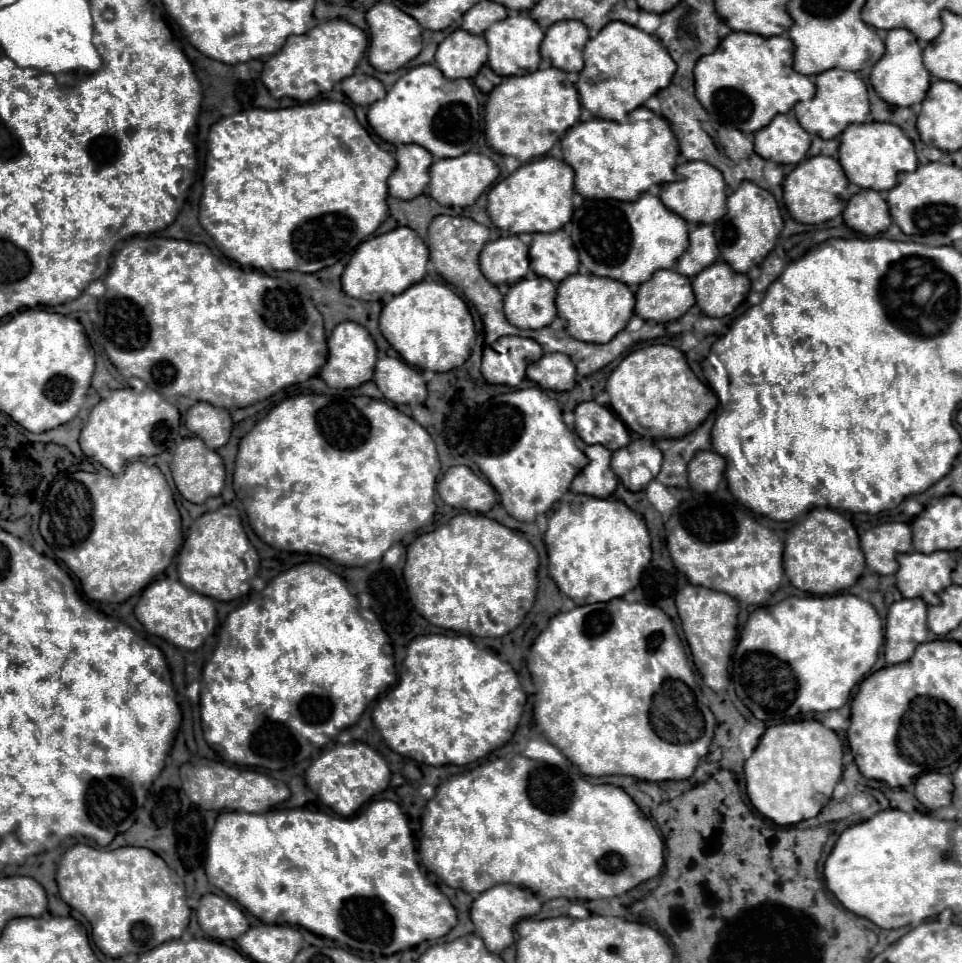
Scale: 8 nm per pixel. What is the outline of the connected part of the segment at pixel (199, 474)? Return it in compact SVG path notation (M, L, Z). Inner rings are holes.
M186 437L174 451L172 463L170 463L170 471L174 477L174 483L180 491L180 495L192 503L204 503L208 497L216 497L220 495L222 487L224 487L224 463L222 457L208 449L200 437Z

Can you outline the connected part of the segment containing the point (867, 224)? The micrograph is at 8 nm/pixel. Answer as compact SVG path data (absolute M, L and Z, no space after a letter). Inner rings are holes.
M862 189L860 193L852 195L842 217L850 229L868 237L884 233L892 223L888 203L880 197L878 191L872 189Z

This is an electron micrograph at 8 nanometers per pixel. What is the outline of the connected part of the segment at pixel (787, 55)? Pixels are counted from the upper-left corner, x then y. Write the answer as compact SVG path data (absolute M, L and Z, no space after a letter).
M732 31L728 37L724 37L718 49L710 55L704 55L694 69L696 97L702 103L702 107L708 111L710 121L740 129L744 133L756 133L762 127L766 127L774 119L774 115L788 113L798 101L812 99L816 87L806 75L800 75L792 69L792 53L794 53L794 43L786 35L764 39L754 33Z

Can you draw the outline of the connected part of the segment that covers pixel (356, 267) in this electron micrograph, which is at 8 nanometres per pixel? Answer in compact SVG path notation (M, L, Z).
M398 227L384 235L366 239L342 273L342 289L346 295L360 301L378 301L384 293L400 295L406 287L418 283L426 275L428 247L410 227Z

